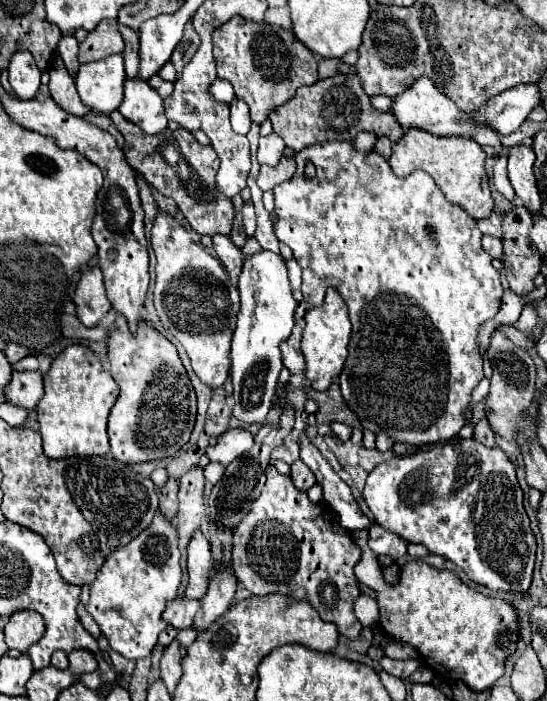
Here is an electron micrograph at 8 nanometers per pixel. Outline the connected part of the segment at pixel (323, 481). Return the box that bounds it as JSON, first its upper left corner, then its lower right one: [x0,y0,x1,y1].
[300,433,372,531]

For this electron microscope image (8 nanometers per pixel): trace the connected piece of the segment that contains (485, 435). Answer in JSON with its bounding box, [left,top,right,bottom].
[474,417,494,447]

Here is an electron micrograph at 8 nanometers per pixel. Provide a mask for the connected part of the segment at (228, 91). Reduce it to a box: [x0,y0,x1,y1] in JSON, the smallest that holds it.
[210,79,234,103]

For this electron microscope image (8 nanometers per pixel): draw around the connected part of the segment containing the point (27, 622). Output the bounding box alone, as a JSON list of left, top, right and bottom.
[4,611,44,653]

